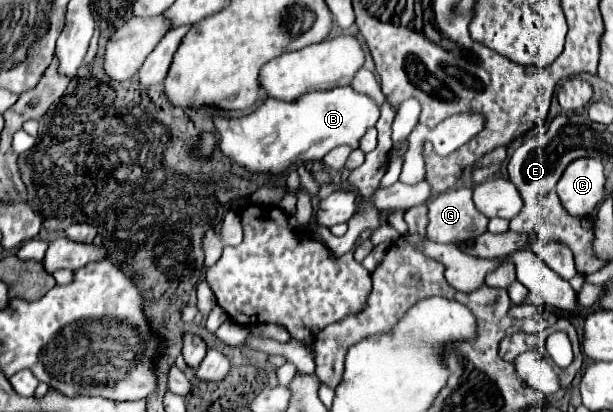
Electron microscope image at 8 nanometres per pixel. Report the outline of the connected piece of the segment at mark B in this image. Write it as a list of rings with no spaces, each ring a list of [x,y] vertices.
[[[350,86],[326,92],[308,92],[292,102],[266,98],[254,112],[240,118],[218,118],[216,136],[220,152],[252,174],[282,176],[296,162],[322,160],[332,148],[348,144],[358,148],[364,132],[376,124],[378,106]]]

